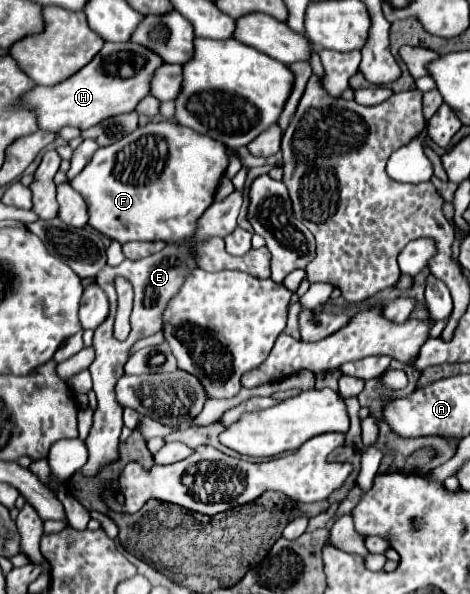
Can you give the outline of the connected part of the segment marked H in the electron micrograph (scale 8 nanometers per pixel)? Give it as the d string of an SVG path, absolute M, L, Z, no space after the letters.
M106 42L94 60L72 78L56 86L36 86L24 98L30 108L36 108L40 128L58 132L62 126L76 126L86 130L104 118L134 112L138 102L150 96L150 80L162 64L164 60L150 48L142 48L142 44Z

